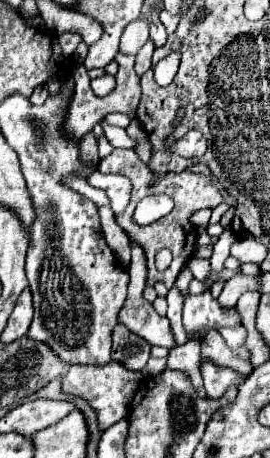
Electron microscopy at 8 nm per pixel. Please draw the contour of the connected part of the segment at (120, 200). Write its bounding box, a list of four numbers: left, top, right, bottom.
[89,171,131,215]

